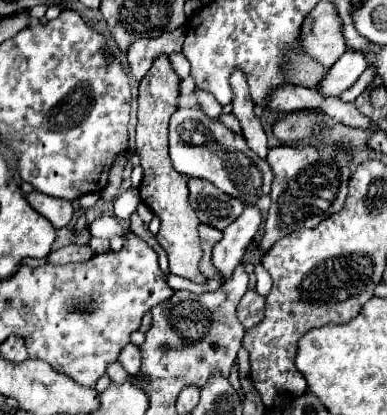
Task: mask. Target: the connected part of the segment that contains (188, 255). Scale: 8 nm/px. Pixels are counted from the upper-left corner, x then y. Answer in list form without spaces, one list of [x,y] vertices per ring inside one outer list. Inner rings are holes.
[[[157,56],[147,72],[147,76],[139,84],[139,124],[137,124],[137,154],[141,158],[141,166],[145,170],[143,182],[139,186],[141,200],[153,210],[153,214],[161,220],[161,228],[157,234],[157,242],[169,256],[169,268],[173,274],[189,278],[193,282],[205,282],[207,278],[199,272],[201,260],[201,244],[199,244],[199,218],[195,216],[189,204],[187,176],[175,172],[169,152],[167,152],[167,128],[169,118],[177,110],[179,100],[179,76],[171,68],[167,56]]]

